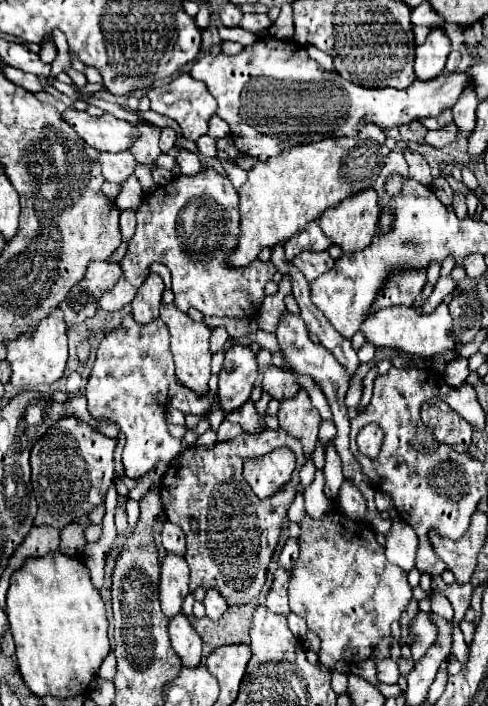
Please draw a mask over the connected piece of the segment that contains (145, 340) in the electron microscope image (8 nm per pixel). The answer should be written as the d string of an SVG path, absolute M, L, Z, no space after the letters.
M132 316L124 318L118 330L112 330L106 334L98 348L98 356L94 362L94 368L90 372L88 384L86 384L86 398L88 398L88 410L96 420L116 422L120 432L126 436L126 446L122 454L124 472L128 478L142 478L148 474L156 462L172 462L182 452L182 442L172 438L166 428L166 408L168 408L168 384L174 380L174 362L168 346L168 330L164 322L158 318L146 326L136 324Z

